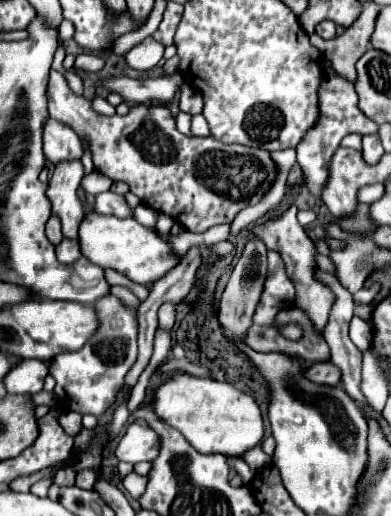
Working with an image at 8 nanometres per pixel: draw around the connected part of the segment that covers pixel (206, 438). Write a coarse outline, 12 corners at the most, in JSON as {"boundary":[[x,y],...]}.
{"boundary":[[175,375],[157,415],[201,453],[261,445],[255,399],[211,377]]}

